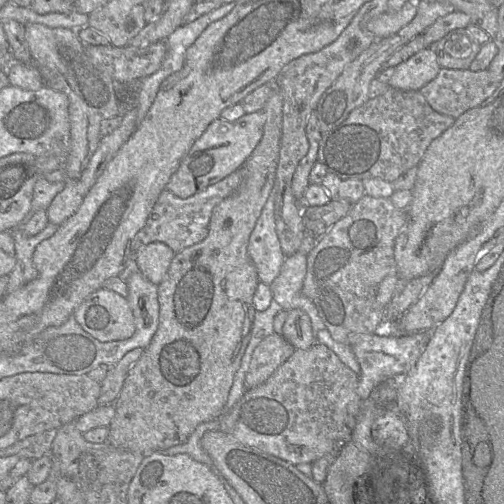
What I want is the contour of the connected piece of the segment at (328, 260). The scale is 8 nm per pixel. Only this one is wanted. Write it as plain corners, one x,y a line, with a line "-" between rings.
364,195
354,203
350,211
337,221
307,255
307,273
302,293
316,306
320,318
331,337
347,343
348,336
355,333
382,334
380,326
386,319
385,308
376,299
378,285
389,275
397,275
394,258
395,239
407,222
407,211
394,207
390,198

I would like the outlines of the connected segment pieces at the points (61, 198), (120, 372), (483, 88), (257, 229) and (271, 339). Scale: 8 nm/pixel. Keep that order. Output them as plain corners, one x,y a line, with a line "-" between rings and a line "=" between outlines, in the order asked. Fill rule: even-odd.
65,178
64,188
54,197
46,210
48,222
61,225
78,210
84,197
80,192
80,179
=
135,348
129,351
111,368
106,378
100,383
99,406
114,405
121,392
129,369
140,359
143,352
144,349
=
440,68
437,76
419,91
433,110
456,119
466,111
483,103
495,92
499,84
493,80
488,69
473,72
469,69
=
274,187
250,235
248,254
256,267
259,281
271,285
279,275
286,256
276,232
=
273,333
255,348
245,377
247,390
264,383
295,351
282,335

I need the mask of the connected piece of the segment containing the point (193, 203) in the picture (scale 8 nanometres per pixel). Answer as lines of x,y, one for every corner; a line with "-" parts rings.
240,169
204,190
182,199
165,189
160,194
145,226
133,241
133,252
152,242
162,242
175,253
203,241
209,233
209,224
214,208
224,199
239,190
242,184

